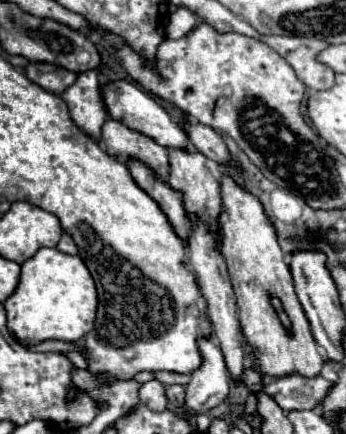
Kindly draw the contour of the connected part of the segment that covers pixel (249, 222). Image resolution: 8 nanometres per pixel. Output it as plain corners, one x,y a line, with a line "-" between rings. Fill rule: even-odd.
230,174
220,178
222,184
222,212
218,216
218,236
220,250
226,258
228,272
232,278
232,286
238,300
238,320
242,334
246,336
248,346
254,352
256,368
260,374
282,378
282,374
306,374
306,378
314,378
320,374
324,366
324,358
318,350
318,344
310,332
310,322
298,302
294,292
294,282
290,268
284,260
284,252
278,244
276,228
264,212
264,206
258,196
250,194
244,186
236,184
-
270,296
282,300
286,314
292,322
292,334
284,330
280,324
276,310
270,304

